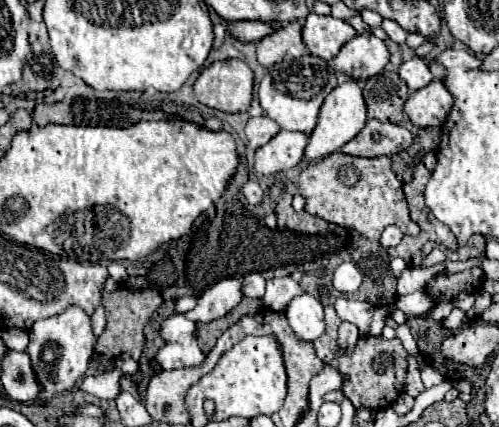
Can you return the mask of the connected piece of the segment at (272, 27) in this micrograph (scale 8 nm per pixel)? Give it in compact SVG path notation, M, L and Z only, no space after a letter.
M245 20L245 22L231 22L227 24L227 32L243 44L259 42L265 36L277 30L277 22L261 22L261 20Z

